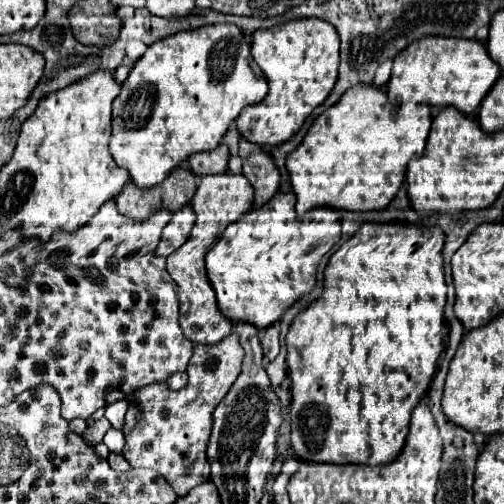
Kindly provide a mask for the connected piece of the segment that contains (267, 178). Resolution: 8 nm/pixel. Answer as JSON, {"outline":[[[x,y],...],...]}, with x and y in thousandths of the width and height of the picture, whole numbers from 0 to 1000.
{"outline":[[[490,274],[474,278],[474,310],[482,313],[482,345],[506,373],[506,405],[526,405],[554,373],[554,337],[542,310]]]}

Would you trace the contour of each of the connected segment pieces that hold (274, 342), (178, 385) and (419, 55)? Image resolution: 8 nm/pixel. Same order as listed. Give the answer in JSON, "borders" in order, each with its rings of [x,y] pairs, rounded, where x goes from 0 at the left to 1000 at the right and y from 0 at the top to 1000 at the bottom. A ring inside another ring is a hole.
{"borders":[[[[538,643],[518,659],[518,687],[530,714],[542,714],[554,702],[554,643]]],[[[343,738],[339,746],[331,746],[327,762],[331,762],[331,770],[339,770],[339,774],[359,774],[359,770],[367,770],[367,762],[371,762],[371,746],[367,746],[367,738]]],[[[843,71],[819,87],[812,87],[800,103],[780,115],[780,143],[768,167],[768,190],[776,202],[800,202],[815,194],[819,202],[839,202],[851,210],[903,210],[919,226],[935,226],[946,218],[962,187],[974,179],[990,151],[994,135],[970,111],[966,91],[950,79],[919,79],[919,75],[891,75],[891,71]]]]}

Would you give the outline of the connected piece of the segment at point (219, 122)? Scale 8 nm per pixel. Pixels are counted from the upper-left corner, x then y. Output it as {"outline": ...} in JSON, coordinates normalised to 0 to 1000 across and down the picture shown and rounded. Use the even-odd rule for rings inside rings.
{"outline":[[[415,48],[387,60],[351,63],[300,87],[276,123],[268,123],[260,135],[260,147],[240,171],[240,187],[224,202],[224,270],[216,298],[232,325],[256,337],[260,357],[272,361],[272,369],[312,369],[383,302],[431,294],[438,270],[474,230],[482,210],[518,198],[526,187],[526,147],[506,127],[498,111],[498,87],[474,52]]]}

